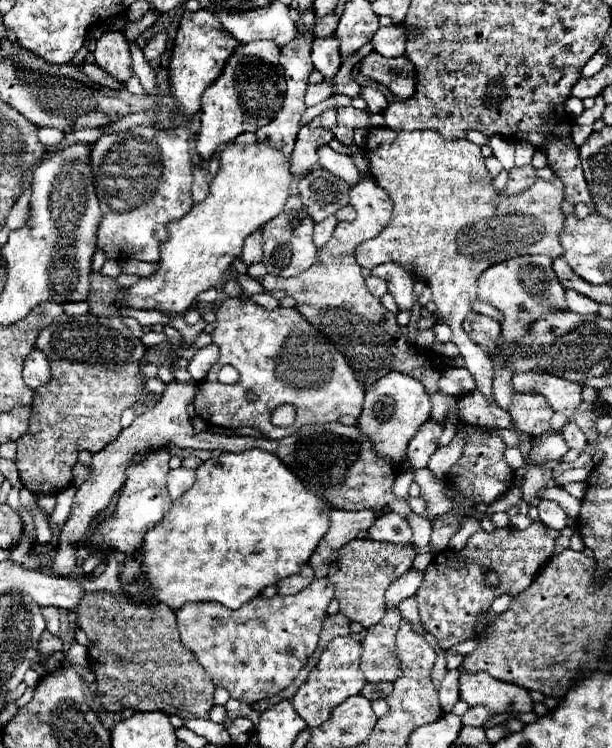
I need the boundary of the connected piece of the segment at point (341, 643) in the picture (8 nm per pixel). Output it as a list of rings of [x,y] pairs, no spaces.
[[[343,636],[343,638],[333,638],[329,646],[323,650],[317,666],[309,672],[309,678],[299,686],[295,696],[289,700],[295,708],[295,712],[313,728],[323,724],[333,708],[337,708],[343,700],[349,696],[355,696],[361,692],[365,686],[365,676],[359,668],[359,656],[361,656],[361,642],[353,636]]]

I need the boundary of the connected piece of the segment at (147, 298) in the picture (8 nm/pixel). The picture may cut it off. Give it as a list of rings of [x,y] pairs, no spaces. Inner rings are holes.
[[[229,144],[219,156],[221,168],[211,182],[207,198],[195,204],[185,218],[167,224],[169,240],[161,246],[161,268],[153,276],[141,278],[135,286],[119,292],[119,308],[129,306],[183,314],[191,308],[199,292],[215,288],[217,284],[223,286],[229,280],[233,260],[241,254],[243,240],[283,212],[293,180],[289,156],[265,144]]]

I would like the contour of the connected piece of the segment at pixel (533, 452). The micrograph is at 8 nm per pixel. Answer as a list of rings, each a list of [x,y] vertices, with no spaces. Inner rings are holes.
[[[545,432],[545,434],[533,438],[533,448],[529,450],[529,458],[537,464],[543,464],[549,460],[559,460],[567,450],[569,448],[561,434]]]

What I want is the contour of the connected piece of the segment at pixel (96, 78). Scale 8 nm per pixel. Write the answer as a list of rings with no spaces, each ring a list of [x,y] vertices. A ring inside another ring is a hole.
[[[83,64],[81,70],[99,86],[107,86],[107,88],[121,88],[121,84],[117,80],[113,80],[107,72],[103,72],[103,68],[99,68],[97,64]]]

